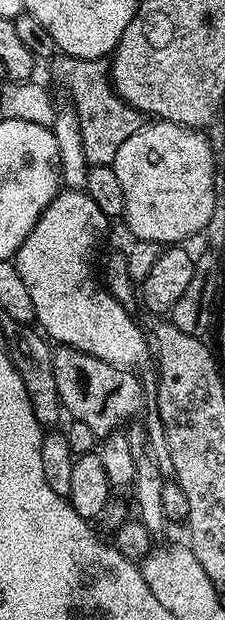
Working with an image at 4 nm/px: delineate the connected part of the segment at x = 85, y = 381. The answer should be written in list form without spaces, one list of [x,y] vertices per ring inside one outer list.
[[[58,347],[53,350],[52,367],[56,391],[61,408],[73,420],[92,427],[95,438],[103,439],[119,428],[121,421],[129,422],[134,412],[141,407],[142,385],[133,372],[108,363],[96,355],[88,355],[79,349]]]

